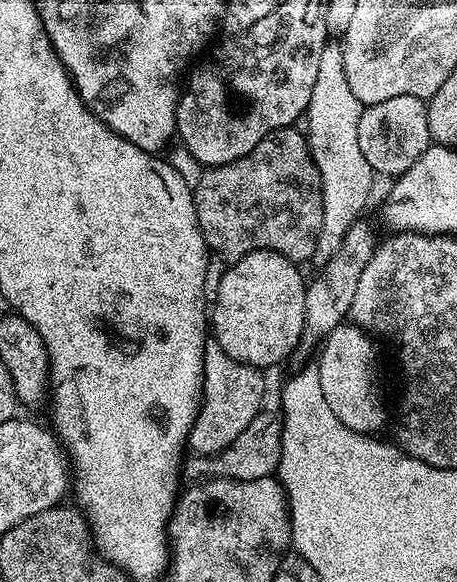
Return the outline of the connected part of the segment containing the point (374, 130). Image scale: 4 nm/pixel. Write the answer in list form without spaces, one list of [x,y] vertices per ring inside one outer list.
[[[394,96],[382,104],[364,107],[358,120],[358,148],[366,156],[366,164],[377,174],[399,176],[426,152],[432,142],[428,132],[428,107],[425,99],[414,96]]]

